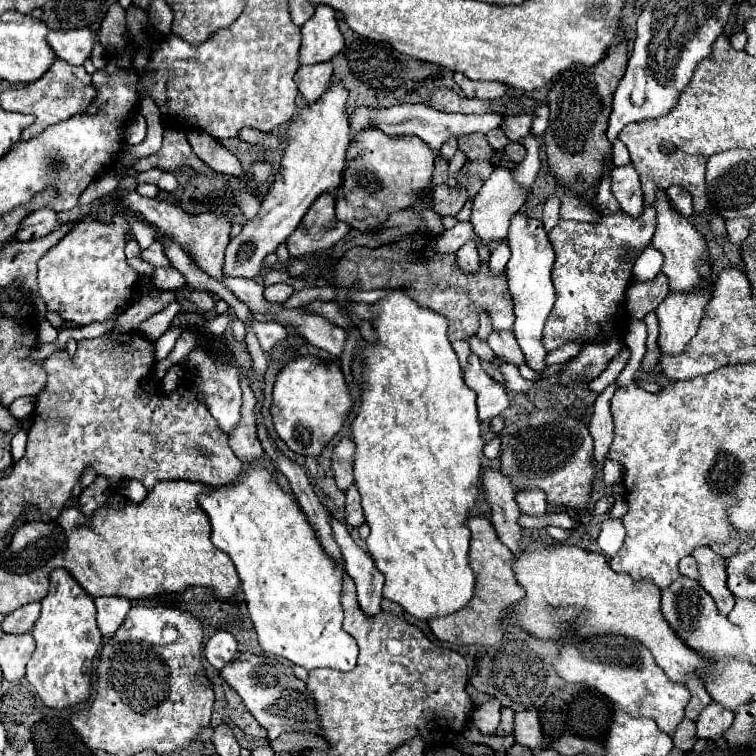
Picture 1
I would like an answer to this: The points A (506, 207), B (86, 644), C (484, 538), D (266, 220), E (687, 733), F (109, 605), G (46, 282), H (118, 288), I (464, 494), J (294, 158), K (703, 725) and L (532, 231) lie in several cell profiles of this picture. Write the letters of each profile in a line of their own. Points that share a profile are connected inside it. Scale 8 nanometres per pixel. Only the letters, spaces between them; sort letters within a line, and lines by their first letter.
A
B
C
D J
E
F
G H
I
K
L

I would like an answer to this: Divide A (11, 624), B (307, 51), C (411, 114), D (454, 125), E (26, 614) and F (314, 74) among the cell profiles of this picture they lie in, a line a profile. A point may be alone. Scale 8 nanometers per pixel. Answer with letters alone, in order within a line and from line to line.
A E
B
C D
F

